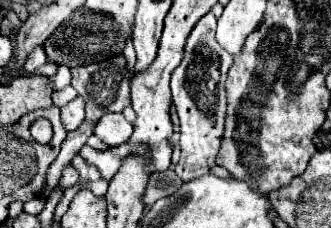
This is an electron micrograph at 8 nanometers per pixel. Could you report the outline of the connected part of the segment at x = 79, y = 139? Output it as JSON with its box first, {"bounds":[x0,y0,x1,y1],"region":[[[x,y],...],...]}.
{"bounds":[44,55,130,195],"region":[[[114,55],[112,59],[106,59],[102,63],[90,63],[90,65],[82,65],[82,67],[76,67],[72,69],[72,87],[80,93],[80,97],[84,97],[86,101],[86,119],[84,123],[66,135],[66,139],[62,141],[62,149],[60,149],[60,155],[58,159],[50,165],[48,169],[48,177],[46,177],[46,189],[44,189],[44,195],[50,193],[50,189],[58,183],[60,179],[60,171],[66,163],[72,161],[72,157],[86,145],[88,137],[94,133],[94,125],[100,121],[102,115],[106,115],[108,111],[112,113],[122,113],[122,109],[126,105],[130,105],[130,73],[126,69],[126,57],[124,55]]]}

